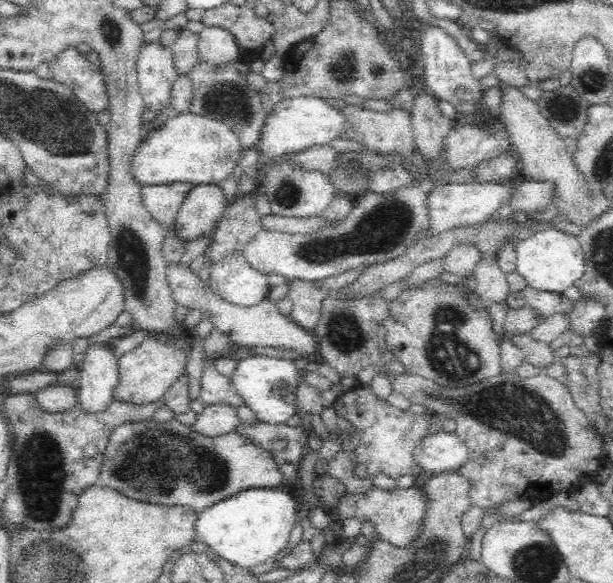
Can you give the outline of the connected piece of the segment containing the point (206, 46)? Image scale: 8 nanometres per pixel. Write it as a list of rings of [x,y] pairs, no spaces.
[[[216,26],[205,27],[199,33],[196,50],[198,63],[226,66],[240,59],[234,37],[227,30]]]

